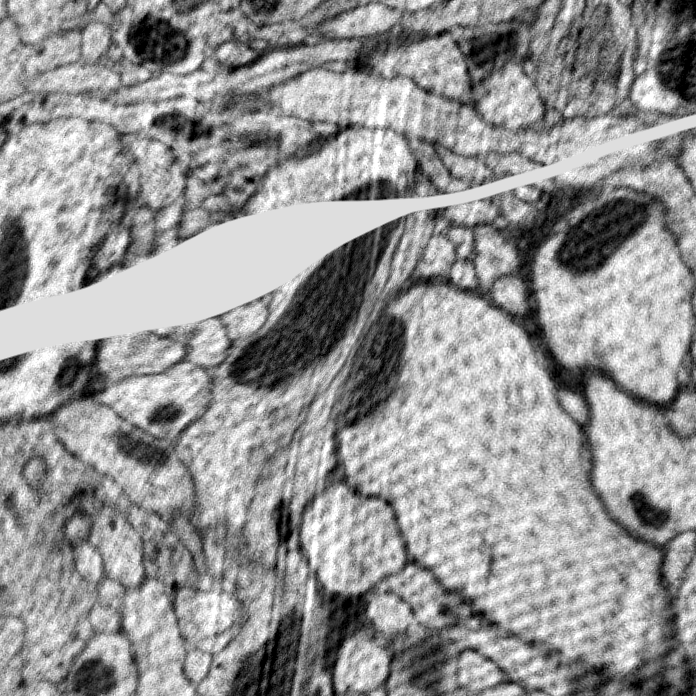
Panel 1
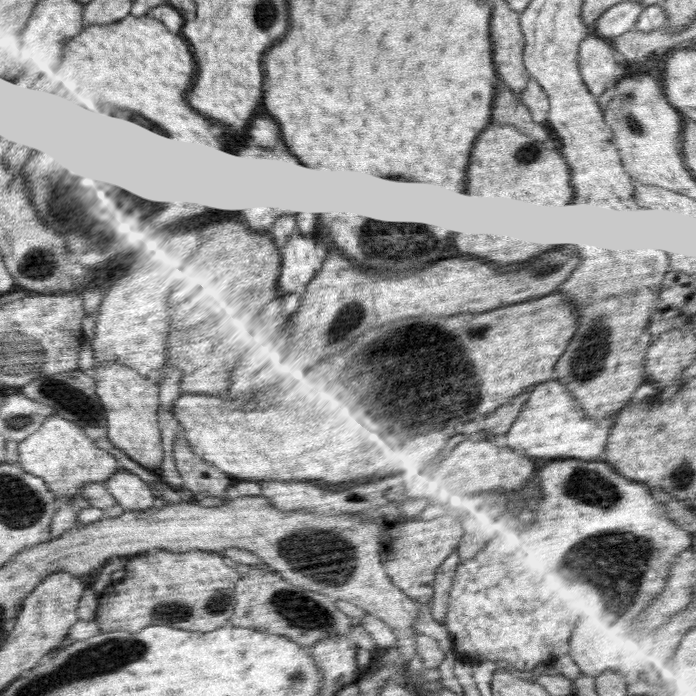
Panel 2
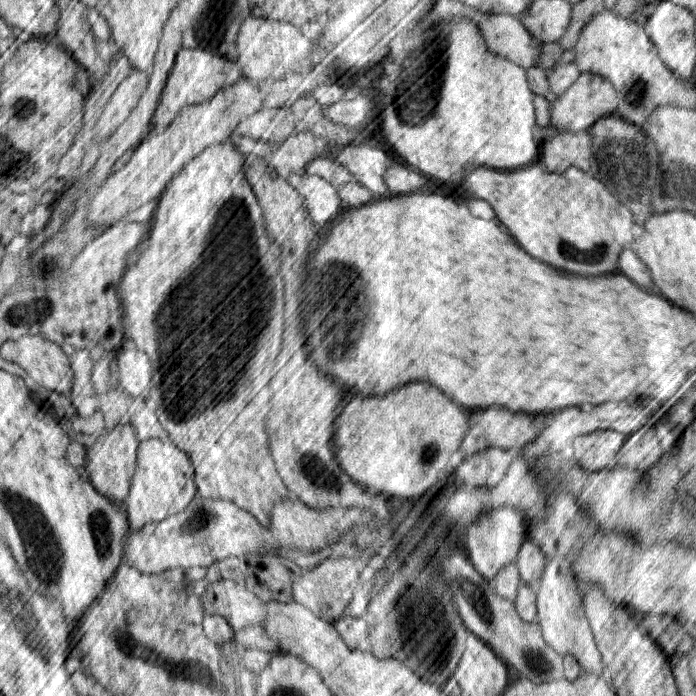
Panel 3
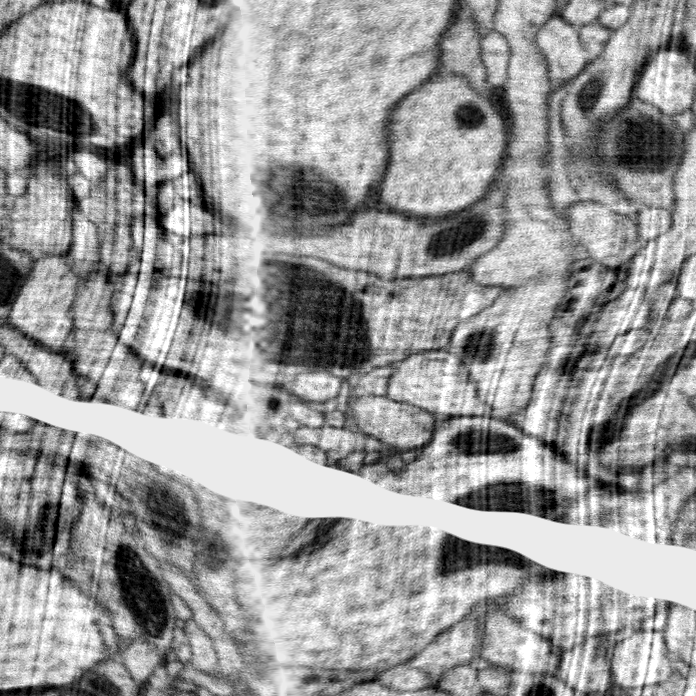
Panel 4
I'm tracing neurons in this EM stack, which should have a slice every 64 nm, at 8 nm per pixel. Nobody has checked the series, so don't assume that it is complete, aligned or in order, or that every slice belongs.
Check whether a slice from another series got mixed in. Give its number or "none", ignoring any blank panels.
none

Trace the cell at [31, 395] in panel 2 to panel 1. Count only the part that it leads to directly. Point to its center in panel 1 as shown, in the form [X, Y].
[484, 47]

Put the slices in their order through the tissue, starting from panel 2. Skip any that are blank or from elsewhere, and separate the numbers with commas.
2, 4, 3, 1

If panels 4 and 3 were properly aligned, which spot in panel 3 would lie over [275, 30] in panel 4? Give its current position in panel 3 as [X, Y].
[518, 303]

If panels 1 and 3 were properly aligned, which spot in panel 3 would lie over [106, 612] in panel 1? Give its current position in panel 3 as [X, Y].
[251, 653]

